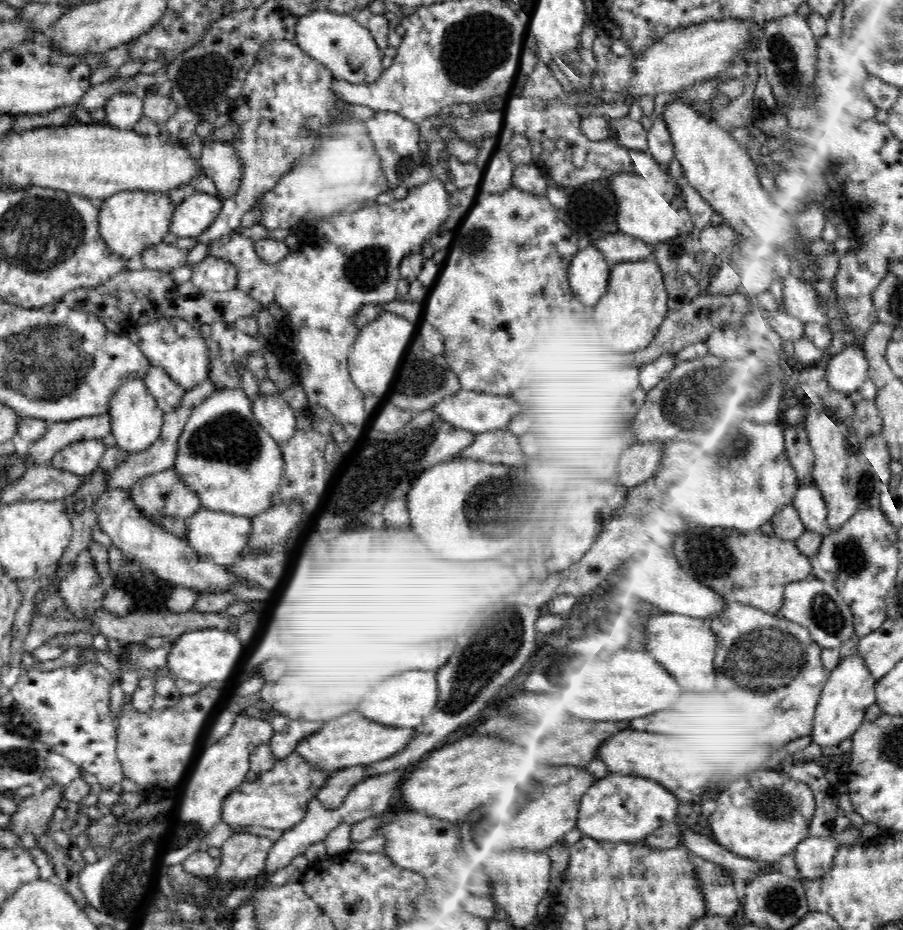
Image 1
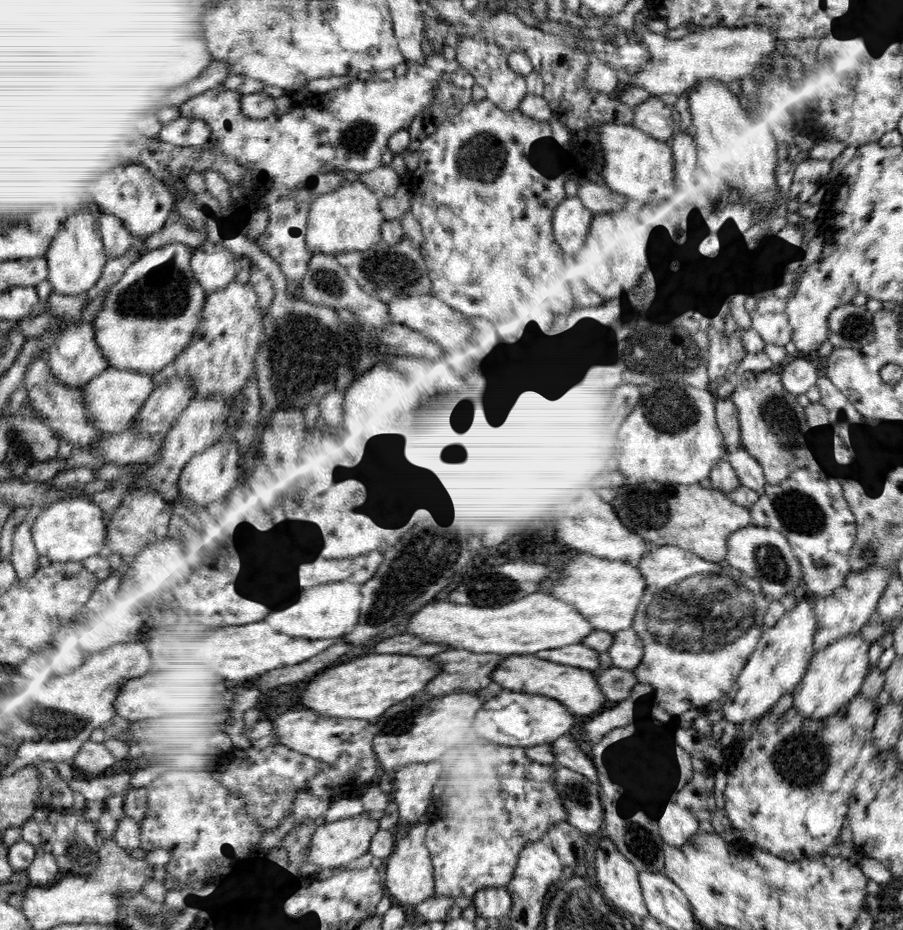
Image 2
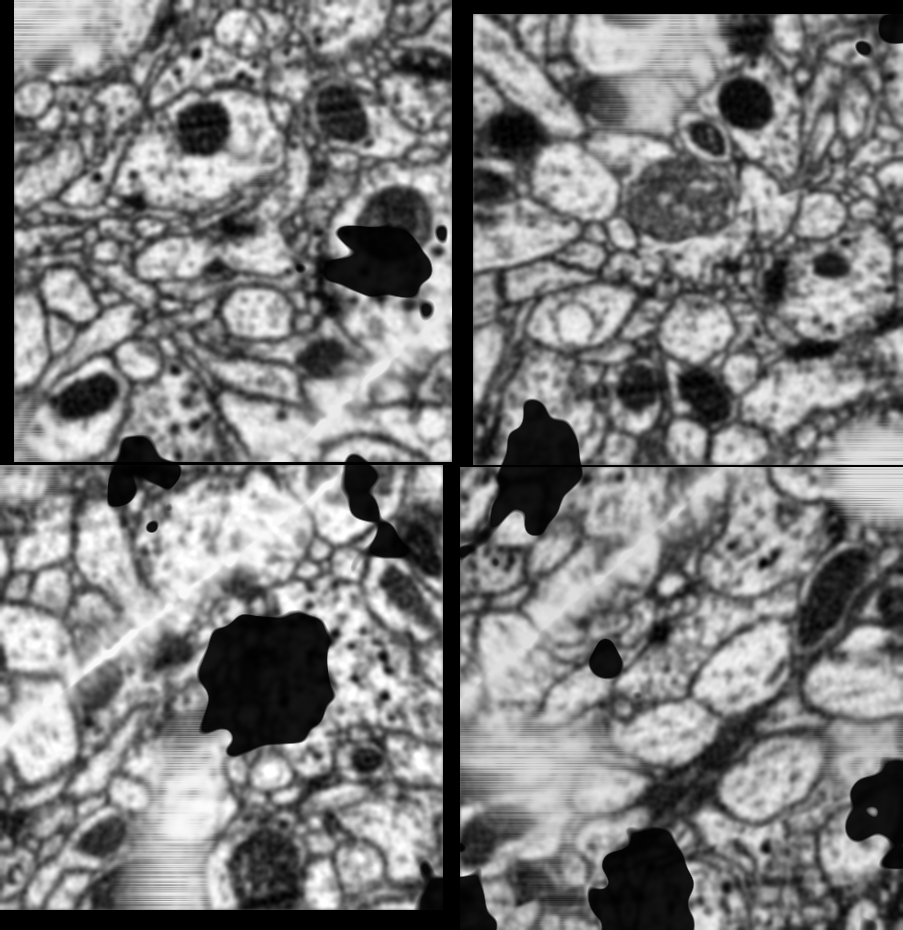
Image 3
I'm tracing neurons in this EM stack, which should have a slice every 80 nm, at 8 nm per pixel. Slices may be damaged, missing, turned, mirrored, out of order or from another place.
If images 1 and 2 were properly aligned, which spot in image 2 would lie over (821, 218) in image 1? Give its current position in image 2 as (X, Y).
(805, 238)

